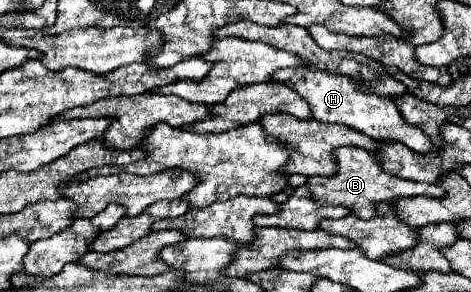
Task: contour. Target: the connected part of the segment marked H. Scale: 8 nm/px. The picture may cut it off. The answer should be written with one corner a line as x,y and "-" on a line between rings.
307,66
299,68
283,68
275,72
273,80
283,82
297,90
311,106
313,118
319,122
337,122
343,126
351,126
357,132
363,132
375,140
383,142
399,142
407,146
409,150
417,154
429,154
437,152
439,148
425,136
421,128
415,128
413,124
407,124
401,116
401,112
395,106
395,100
391,96
379,96
377,92
363,92
363,82
353,80
341,74
329,74
323,70
313,70

